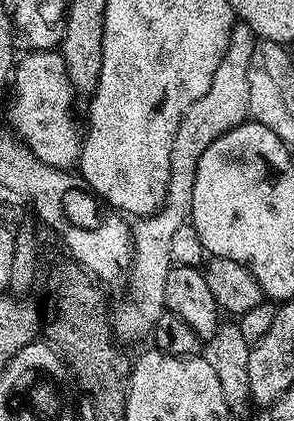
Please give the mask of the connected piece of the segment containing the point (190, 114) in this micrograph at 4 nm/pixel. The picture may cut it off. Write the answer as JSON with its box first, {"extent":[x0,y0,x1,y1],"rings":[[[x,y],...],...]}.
{"extent":[111,25,258,344],"rings":[[[233,25],[226,52],[222,56],[222,64],[218,64],[218,72],[214,72],[214,80],[210,80],[210,88],[206,88],[206,96],[202,96],[182,116],[178,124],[178,132],[174,136],[174,148],[170,148],[170,184],[168,199],[154,214],[141,217],[137,226],[131,227],[134,247],[134,265],[130,270],[132,278],[132,298],[136,302],[124,302],[111,311],[112,333],[121,343],[128,344],[131,338],[139,334],[151,335],[161,314],[165,313],[164,297],[166,296],[166,276],[173,266],[170,260],[170,239],[177,228],[182,228],[189,221],[192,213],[192,197],[194,196],[194,176],[198,168],[198,160],[202,160],[202,152],[218,140],[226,132],[249,121],[250,115],[250,60],[254,56],[254,48],[258,35],[249,26]]]}

